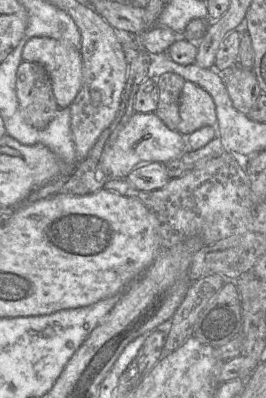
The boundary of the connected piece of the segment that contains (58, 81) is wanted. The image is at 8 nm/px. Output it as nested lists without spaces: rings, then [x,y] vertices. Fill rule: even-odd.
[[[33,37],[23,48],[22,60],[43,66],[50,77],[58,107],[70,107],[82,83],[80,50],[68,42]]]

